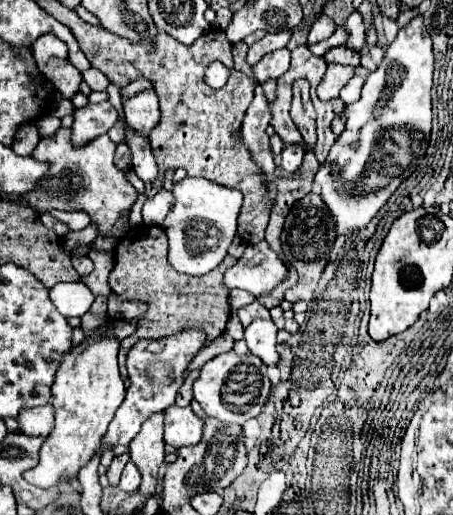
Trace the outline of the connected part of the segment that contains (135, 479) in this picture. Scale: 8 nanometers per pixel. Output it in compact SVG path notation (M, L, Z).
M129 461L129 463L125 465L125 469L123 469L119 487L121 487L123 491L127 491L127 493L133 493L139 485L141 485L141 473L139 473L139 469Z

